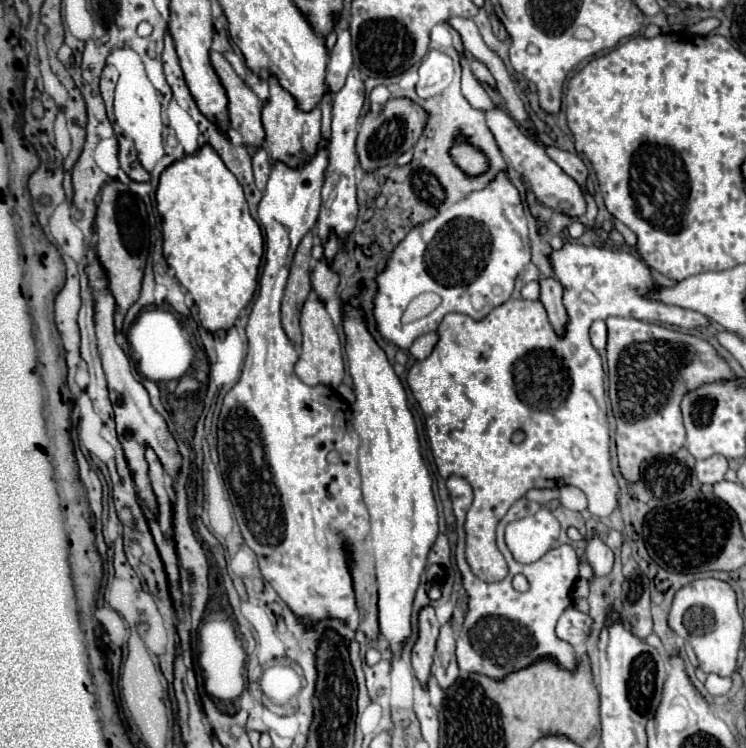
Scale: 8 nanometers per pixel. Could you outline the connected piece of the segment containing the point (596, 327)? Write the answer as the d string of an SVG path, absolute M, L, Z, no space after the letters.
M596 320L590 326L590 340L592 340L592 346L596 350L604 350L606 348L606 324L604 324L604 320Z

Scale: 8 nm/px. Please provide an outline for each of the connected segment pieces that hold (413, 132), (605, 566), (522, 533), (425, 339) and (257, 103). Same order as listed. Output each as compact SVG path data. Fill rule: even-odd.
M390 98L380 110L370 110L360 124L360 132L356 140L360 168L364 172L372 172L376 168L396 162L400 154L404 154L416 144L416 138L420 138L426 120L428 114L424 114L424 110L408 98Z
M599 538L588 540L584 556L586 556L586 560L588 560L588 564L590 564L596 576L606 576L613 568L613 552ZM598 546L602 546L602 548L598 548Z
M548 508L536 514L514 520L506 526L506 544L518 562L530 564L552 548L560 534L560 522Z
M428 332L428 334L420 336L420 338L416 338L408 352L410 352L416 360L424 360L424 358L432 352L432 346L436 346L436 332Z
M210 52L210 60L230 100L228 104L230 126L242 134L246 148L260 148L264 142L264 128L260 122L262 100L244 84L244 80L234 72L234 68L222 54Z

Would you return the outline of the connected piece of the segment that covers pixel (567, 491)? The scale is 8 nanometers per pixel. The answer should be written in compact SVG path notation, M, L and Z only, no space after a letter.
M576 486L560 488L560 504L570 510L586 510L586 494Z

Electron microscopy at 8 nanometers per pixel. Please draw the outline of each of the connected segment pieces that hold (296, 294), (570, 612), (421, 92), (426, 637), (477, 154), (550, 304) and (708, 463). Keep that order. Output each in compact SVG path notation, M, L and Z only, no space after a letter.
M308 232L294 256L292 268L290 268L290 278L286 284L286 292L282 298L282 326L288 338L294 344L302 342L302 332L300 332L300 310L312 290L310 286L310 272L312 272L312 238L314 234Z
M566 608L556 624L556 634L560 640L566 640L570 646L580 646L590 634L592 618L576 608Z
M430 50L418 68L418 76L420 78L416 84L416 94L420 98L432 98L452 82L454 64L444 52Z
M426 606L420 612L420 632L418 632L418 640L412 648L412 666L414 666L416 678L420 680L420 684L424 688L428 688L430 666L432 666L432 658L434 658L434 652L436 652L438 630L440 630L440 624L436 620L434 608Z
M458 136L454 140L454 146L450 148L450 156L466 176L480 176L490 168L486 154L478 146L470 144L468 138L464 136Z
M546 278L540 282L540 302L544 304L550 324L554 326L554 332L558 336L566 334L566 322L568 322L568 314L566 308L562 304L562 284L558 280Z
M720 454L708 458L708 460L700 460L696 462L696 476L700 478L702 484L716 484L720 480L724 480L724 474L728 470L728 460L720 458Z

